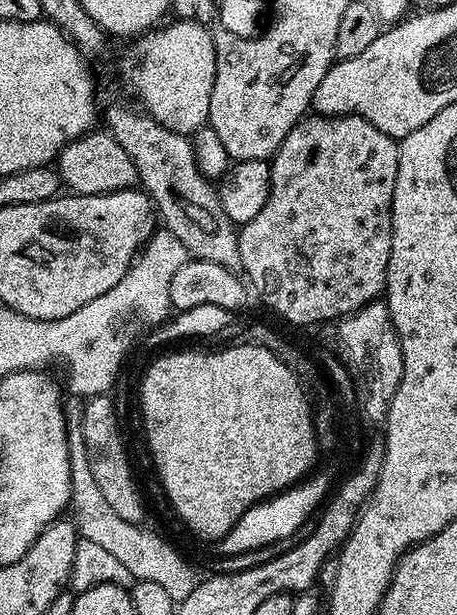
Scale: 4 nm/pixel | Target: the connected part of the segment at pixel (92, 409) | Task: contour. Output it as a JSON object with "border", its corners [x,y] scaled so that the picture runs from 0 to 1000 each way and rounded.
{"border":[[[204,642],[186,654],[179,678],[179,704],[188,709],[188,737],[197,743],[197,763],[206,769],[206,782],[214,782],[214,795],[223,795],[223,808],[267,841],[287,850],[306,850],[315,837],[315,818],[306,813],[306,798],[298,793],[298,779],[289,774],[289,759],[280,754],[280,740],[271,735],[271,714],[263,709],[263,688],[254,683],[254,662],[245,657],[247,644]]]}

